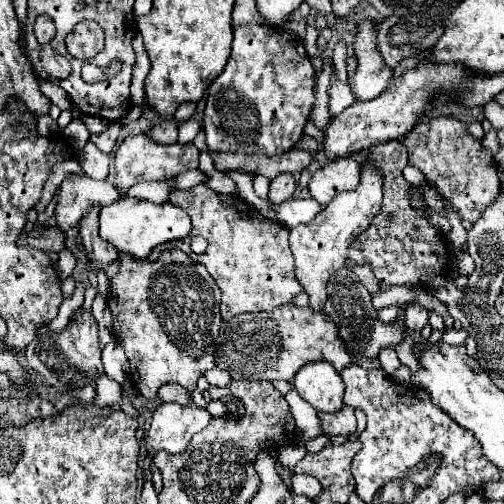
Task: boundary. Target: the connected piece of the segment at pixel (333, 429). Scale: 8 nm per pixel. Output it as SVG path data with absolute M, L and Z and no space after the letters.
M345 405L337 413L319 413L319 419L321 419L323 433L329 435L329 437L333 437L333 435L351 435L357 429L355 413L353 413L353 407L349 407L349 405Z

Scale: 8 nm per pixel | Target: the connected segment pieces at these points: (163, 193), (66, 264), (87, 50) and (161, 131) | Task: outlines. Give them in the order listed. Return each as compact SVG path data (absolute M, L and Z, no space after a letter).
M153 181L153 183L137 183L137 185L133 185L129 191L127 191L127 195L133 195L133 197L139 197L139 199L149 199L149 201L153 201L153 203L163 203L163 201L167 201L167 197L169 197L169 187L167 187L167 183L159 183L159 181Z
M61 251L61 253L59 253L57 269L61 271L61 273L59 273L59 279L67 279L67 277L73 273L73 269L75 269L75 257L73 257L71 251Z
M81 21L65 39L67 49L73 57L91 59L97 55L105 45L105 31L97 27L95 21Z
M165 119L163 123L151 127L147 131L147 135L155 143L175 143L177 141L177 127L179 127L179 123L175 119Z

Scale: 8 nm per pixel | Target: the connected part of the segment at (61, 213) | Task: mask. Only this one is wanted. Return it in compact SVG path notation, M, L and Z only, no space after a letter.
M71 175L61 183L61 197L55 207L57 223L63 231L71 229L93 205L109 205L121 195L109 181L97 181L81 175Z

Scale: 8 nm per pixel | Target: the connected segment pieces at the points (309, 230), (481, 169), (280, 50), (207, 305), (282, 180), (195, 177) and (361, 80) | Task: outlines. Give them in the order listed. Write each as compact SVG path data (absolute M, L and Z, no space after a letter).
M367 161L363 163L363 175L361 185L355 191L345 191L337 195L313 221L305 225L297 225L289 233L291 251L295 257L295 271L297 279L303 285L303 289L311 295L311 309L323 309L327 301L327 281L329 277L341 269L347 261L347 249L349 243L369 227L373 215L377 215L377 209L381 207L381 175L379 171Z
M437 117L427 123L419 123L407 133L403 143L409 149L409 165L425 173L427 181L433 183L439 193L455 205L455 209L461 213L461 219L476 222L499 197L501 185L493 157L481 147L481 141L469 135L465 123L459 119Z
M253 23L235 29L227 67L209 87L203 127L213 153L243 151L273 157L293 149L303 135L315 101L315 71L299 37L265 27Z
M181 249L161 251L157 261L119 257L119 271L111 279L107 299L113 315L111 331L129 357L129 379L145 399L155 399L163 383L179 383L191 393L197 379L217 365L219 301L221 291L215 279Z
M281 173L281 175L277 175L277 177L271 181L269 201L271 201L273 205L281 205L281 203L293 199L295 187L297 187L297 183L295 183L295 179L293 179L291 173Z
M193 169L193 171L185 173L185 175L177 175L175 181L177 181L177 187L179 187L179 189L191 189L191 187L195 187L197 183L203 183L203 181L205 181L205 175L201 175L197 169Z
M361 21L357 25L357 31L359 33L355 37L353 47L355 47L359 65L357 65L355 75L349 79L349 87L355 101L371 101L385 91L387 81L391 79L393 71L385 67L381 55L377 55L375 51L377 47L375 23Z

